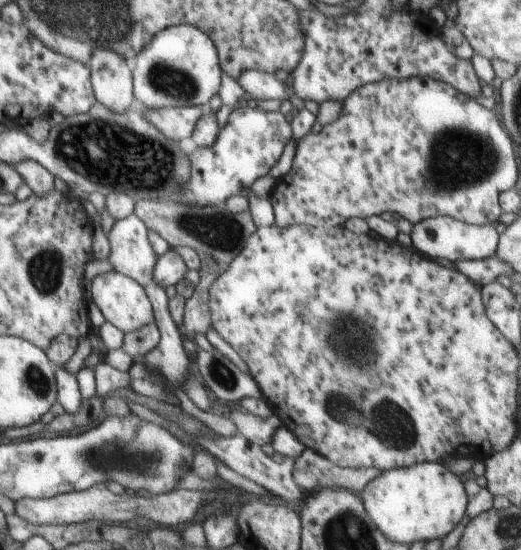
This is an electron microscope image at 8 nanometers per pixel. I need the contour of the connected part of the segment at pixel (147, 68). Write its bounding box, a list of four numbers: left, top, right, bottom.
[131,24,222,109]

